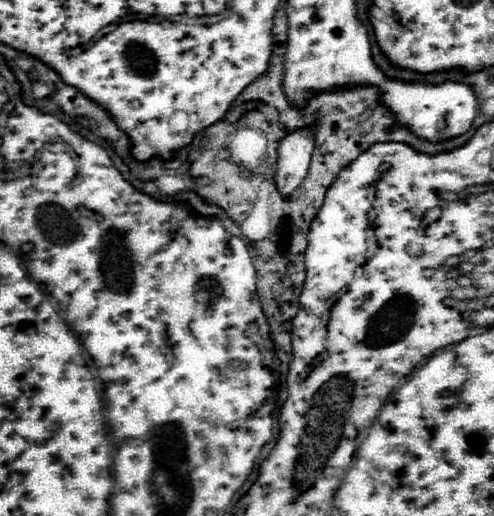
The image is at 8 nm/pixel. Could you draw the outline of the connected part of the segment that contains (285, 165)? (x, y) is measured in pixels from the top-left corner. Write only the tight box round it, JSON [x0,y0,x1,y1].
[276,128,314,198]

